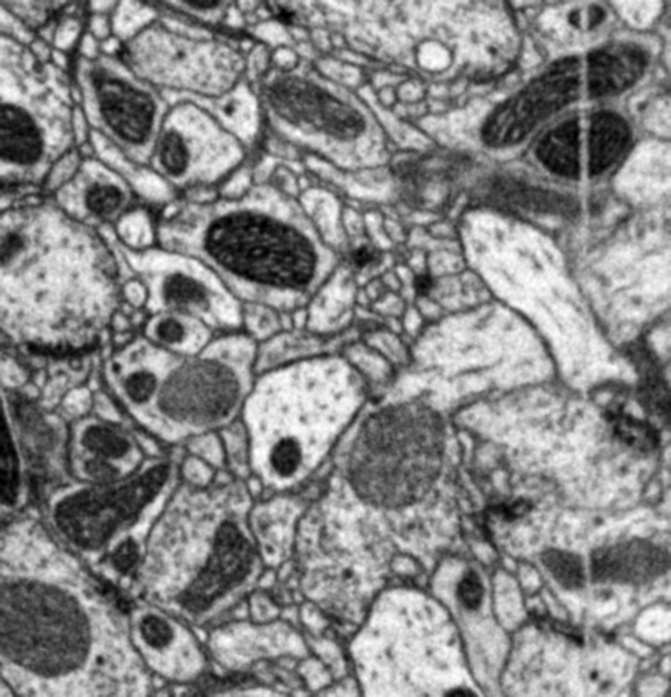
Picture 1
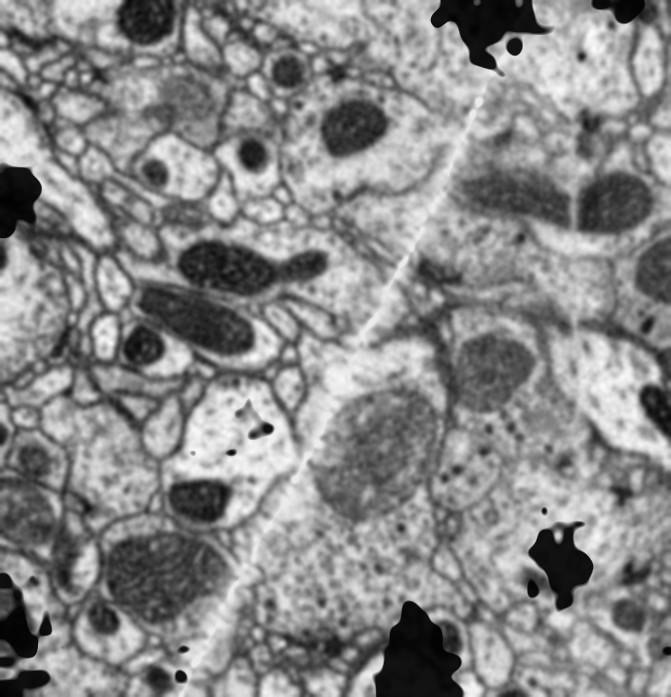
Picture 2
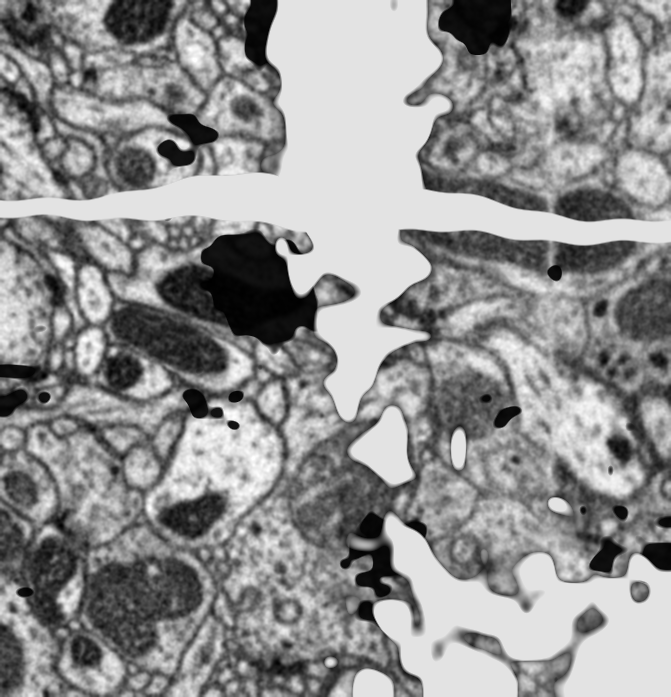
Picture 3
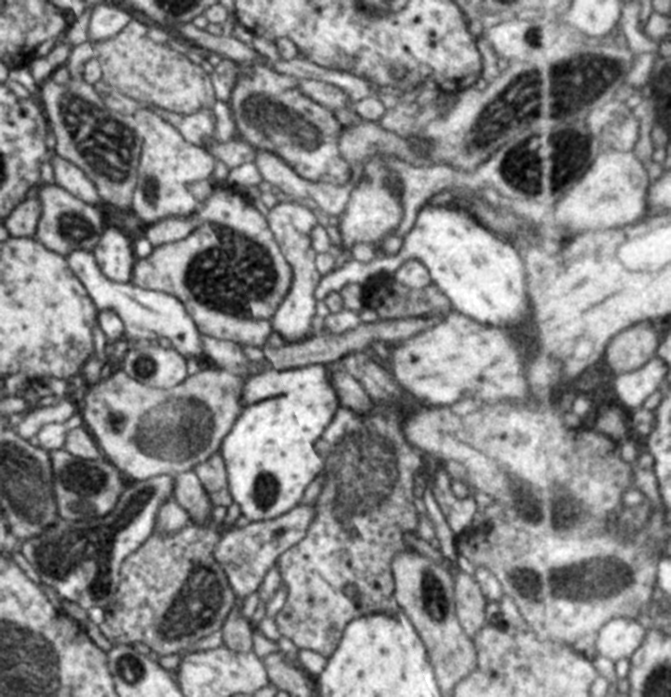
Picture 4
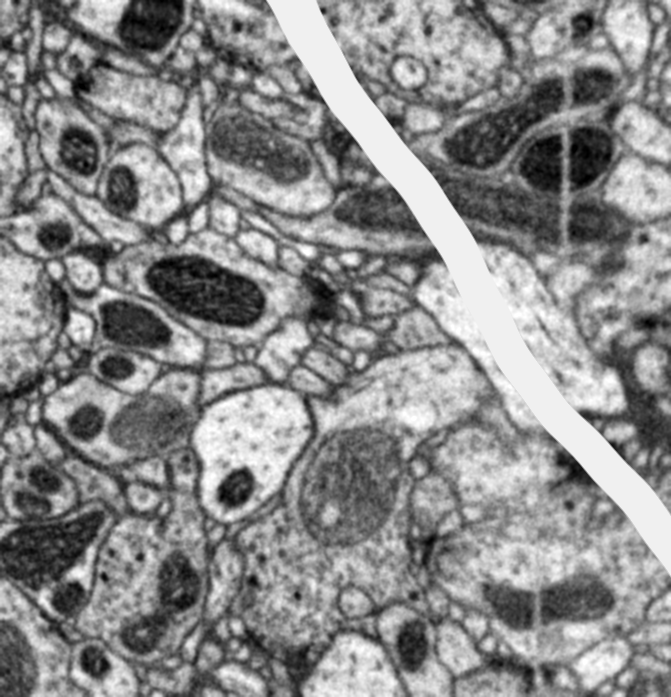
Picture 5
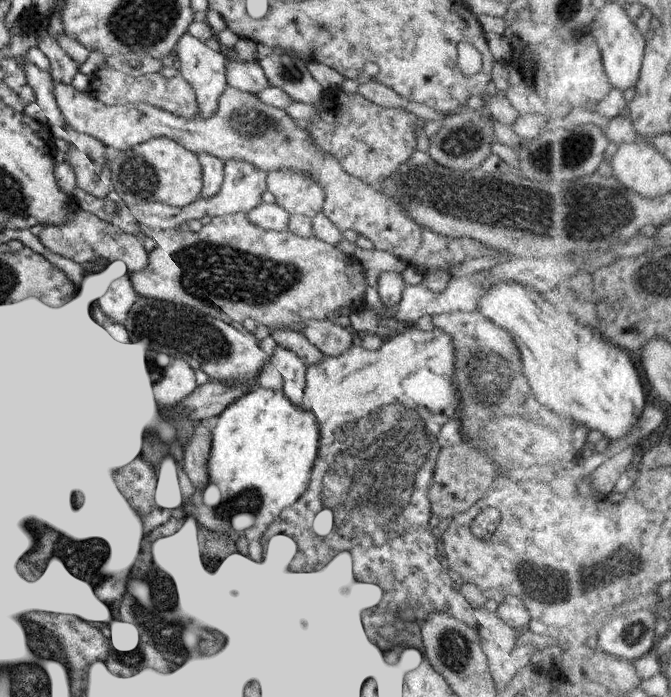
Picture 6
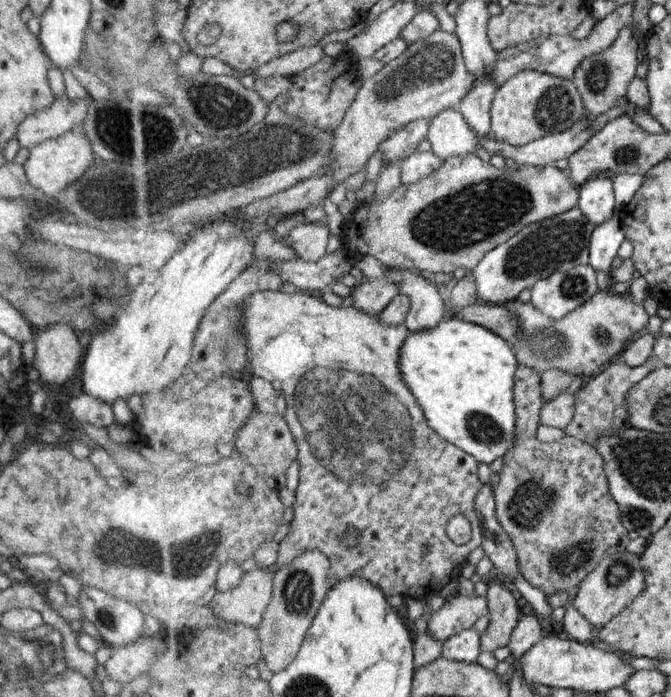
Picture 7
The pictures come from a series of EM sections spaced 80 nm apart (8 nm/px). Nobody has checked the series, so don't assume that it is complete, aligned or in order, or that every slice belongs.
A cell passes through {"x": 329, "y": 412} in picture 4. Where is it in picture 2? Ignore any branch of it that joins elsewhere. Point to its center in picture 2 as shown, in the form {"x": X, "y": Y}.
{"x": 238, "y": 440}

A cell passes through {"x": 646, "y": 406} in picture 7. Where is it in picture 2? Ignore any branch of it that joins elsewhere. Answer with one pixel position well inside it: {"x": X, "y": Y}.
{"x": 32, "y": 454}

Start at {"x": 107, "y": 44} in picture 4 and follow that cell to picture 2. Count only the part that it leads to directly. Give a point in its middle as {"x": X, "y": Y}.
{"x": 190, "y": 101}

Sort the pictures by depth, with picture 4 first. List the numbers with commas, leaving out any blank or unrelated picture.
4, 1, 5, 7, 6, 3, 2

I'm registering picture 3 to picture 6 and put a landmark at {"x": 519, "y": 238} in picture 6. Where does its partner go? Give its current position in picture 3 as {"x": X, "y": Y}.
{"x": 512, "y": 270}

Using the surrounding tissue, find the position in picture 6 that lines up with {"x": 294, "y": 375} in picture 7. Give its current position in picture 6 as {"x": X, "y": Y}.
{"x": 426, "y": 413}

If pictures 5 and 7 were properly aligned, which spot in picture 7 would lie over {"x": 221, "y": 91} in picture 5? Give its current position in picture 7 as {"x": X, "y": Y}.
{"x": 441, "y": 17}

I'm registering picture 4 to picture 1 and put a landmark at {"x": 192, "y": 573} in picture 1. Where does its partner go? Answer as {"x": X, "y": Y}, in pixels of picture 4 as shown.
{"x": 162, "y": 608}

